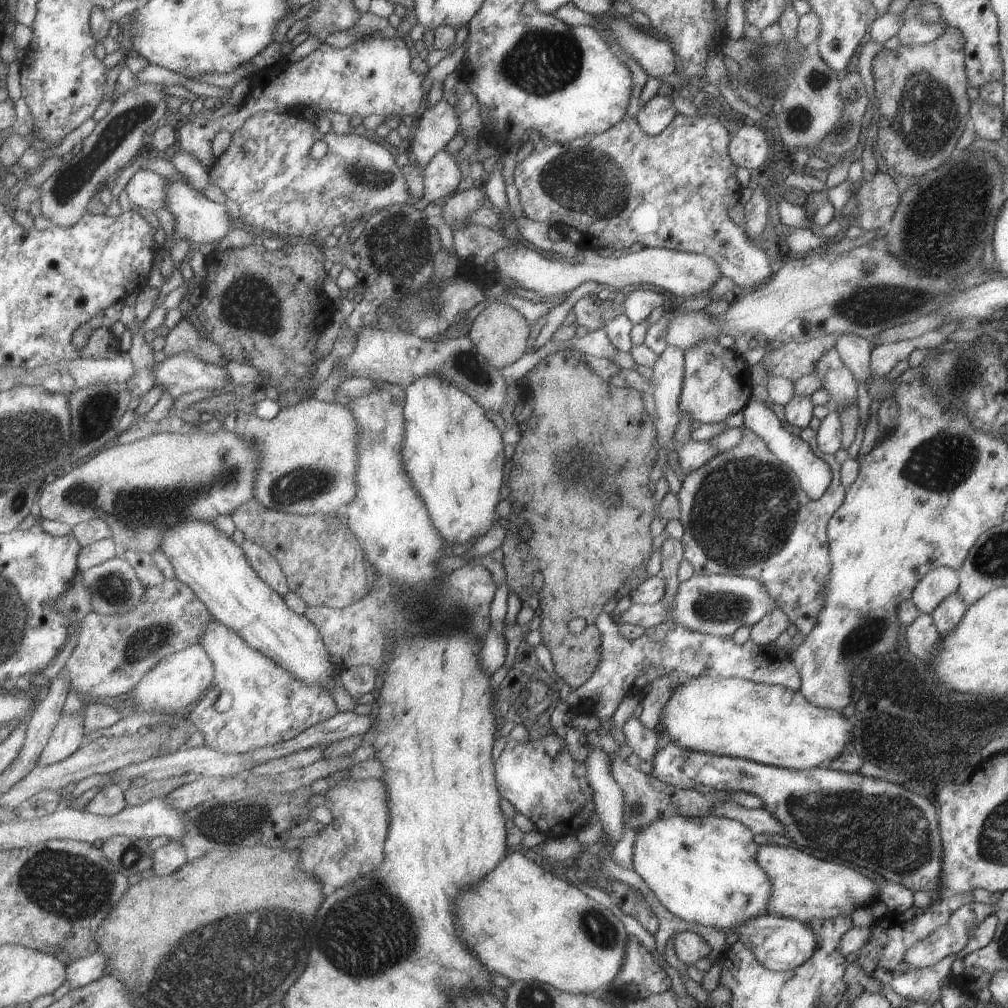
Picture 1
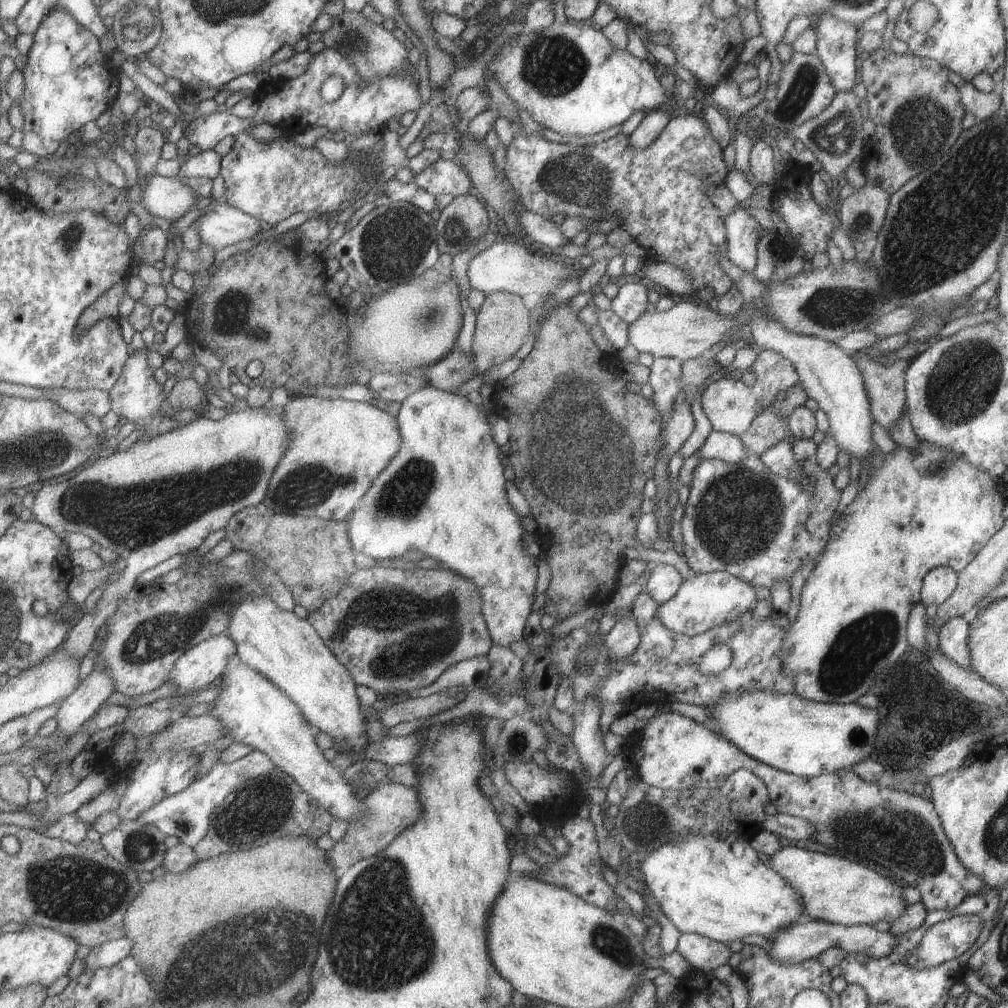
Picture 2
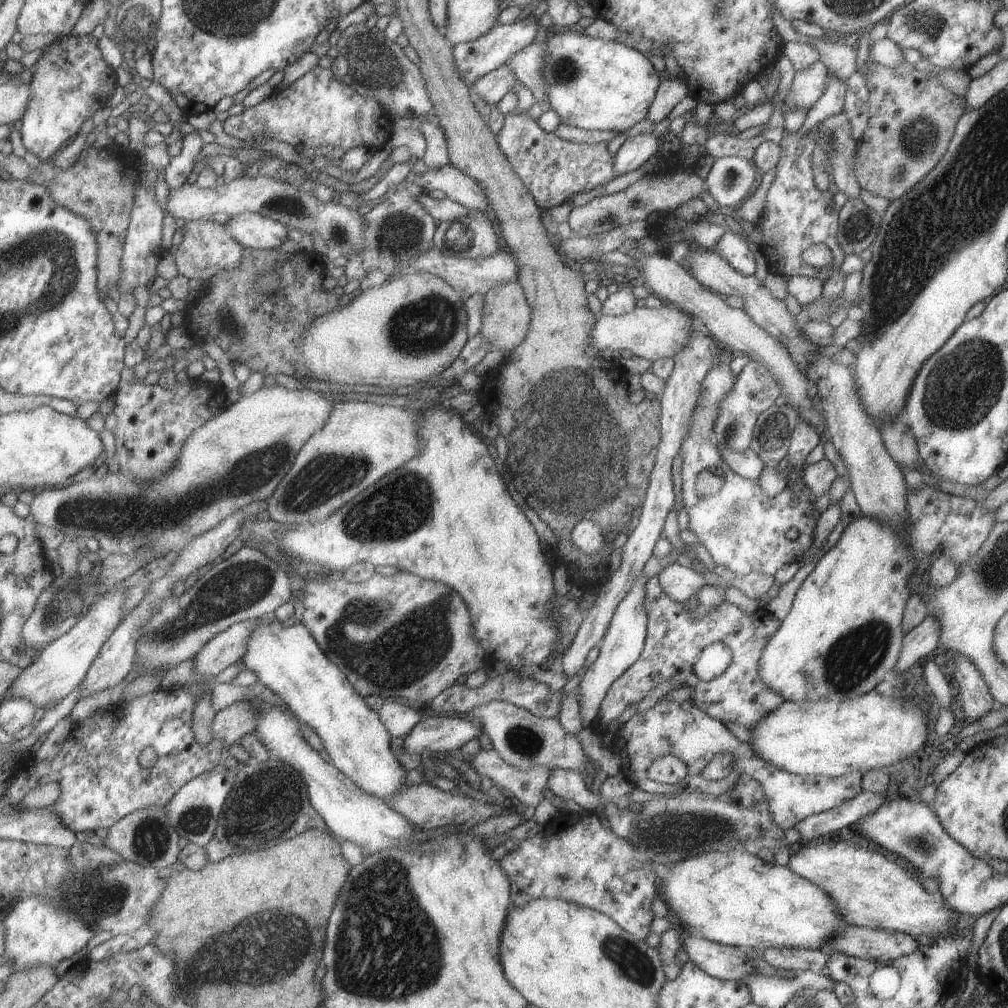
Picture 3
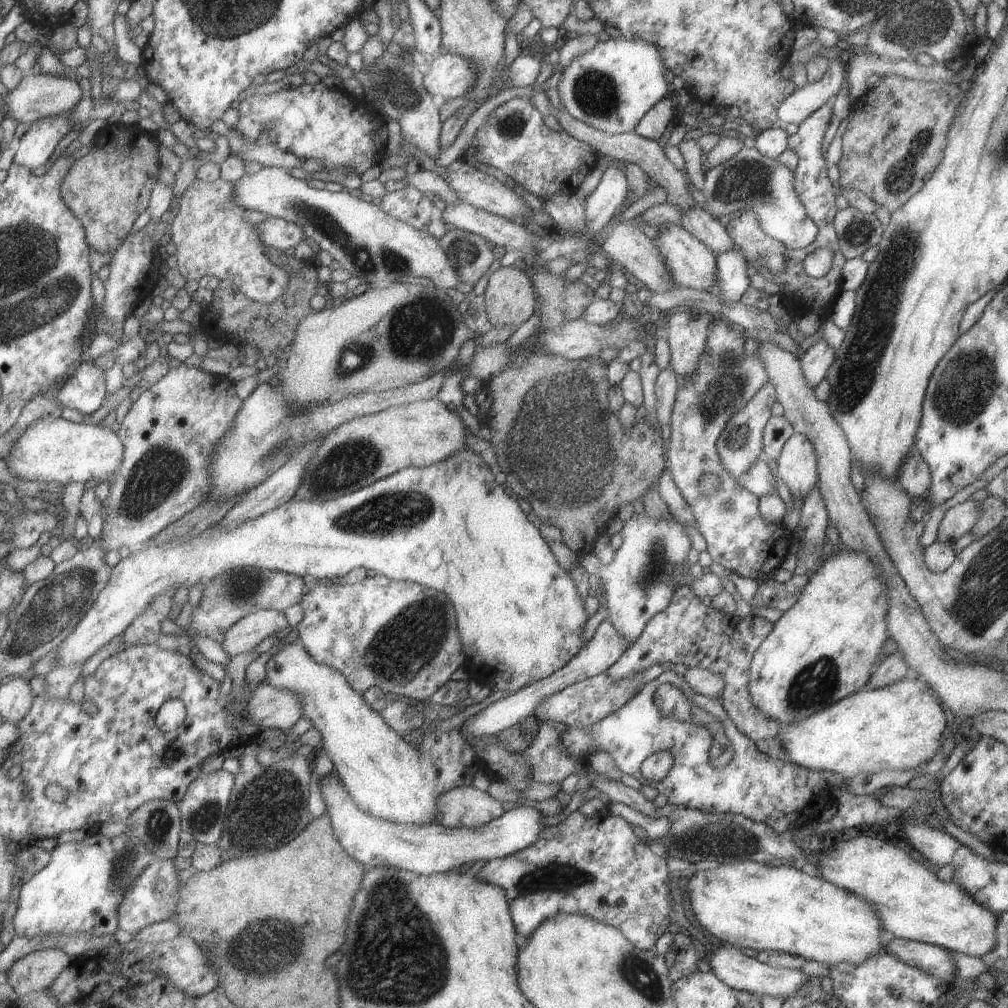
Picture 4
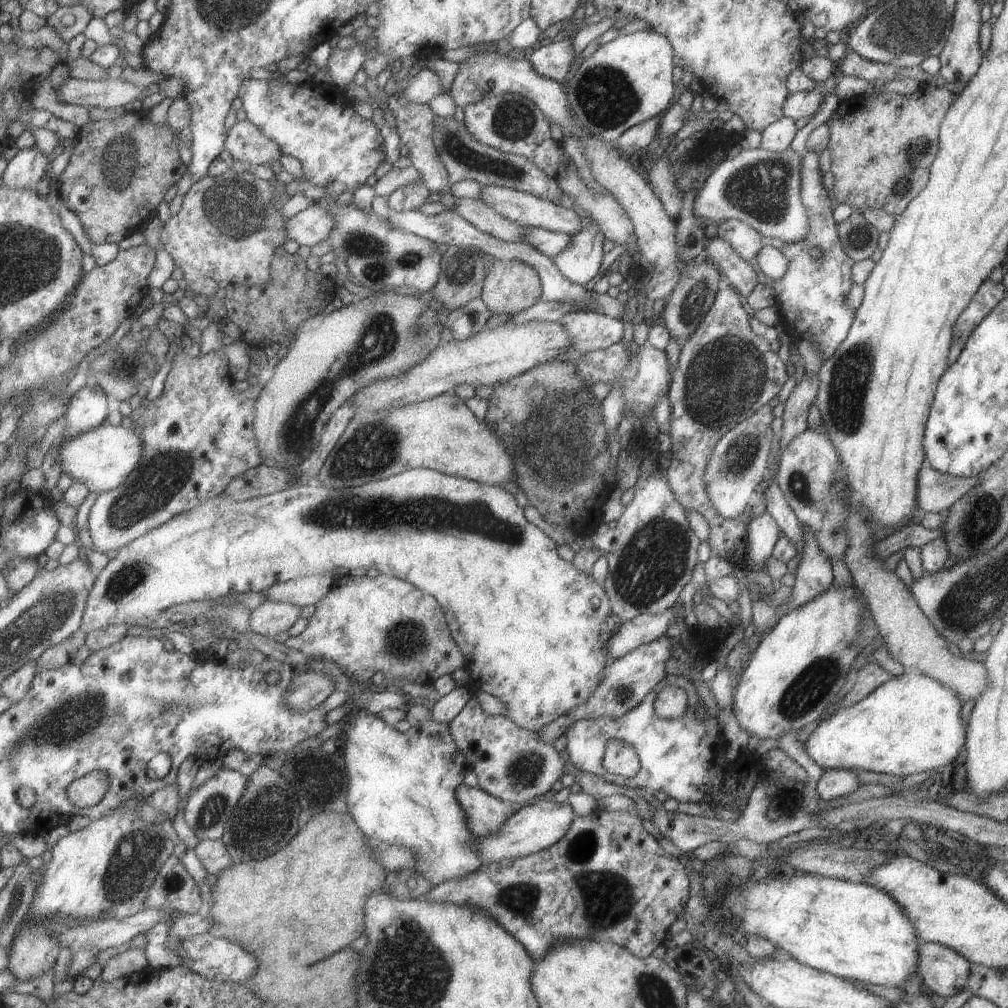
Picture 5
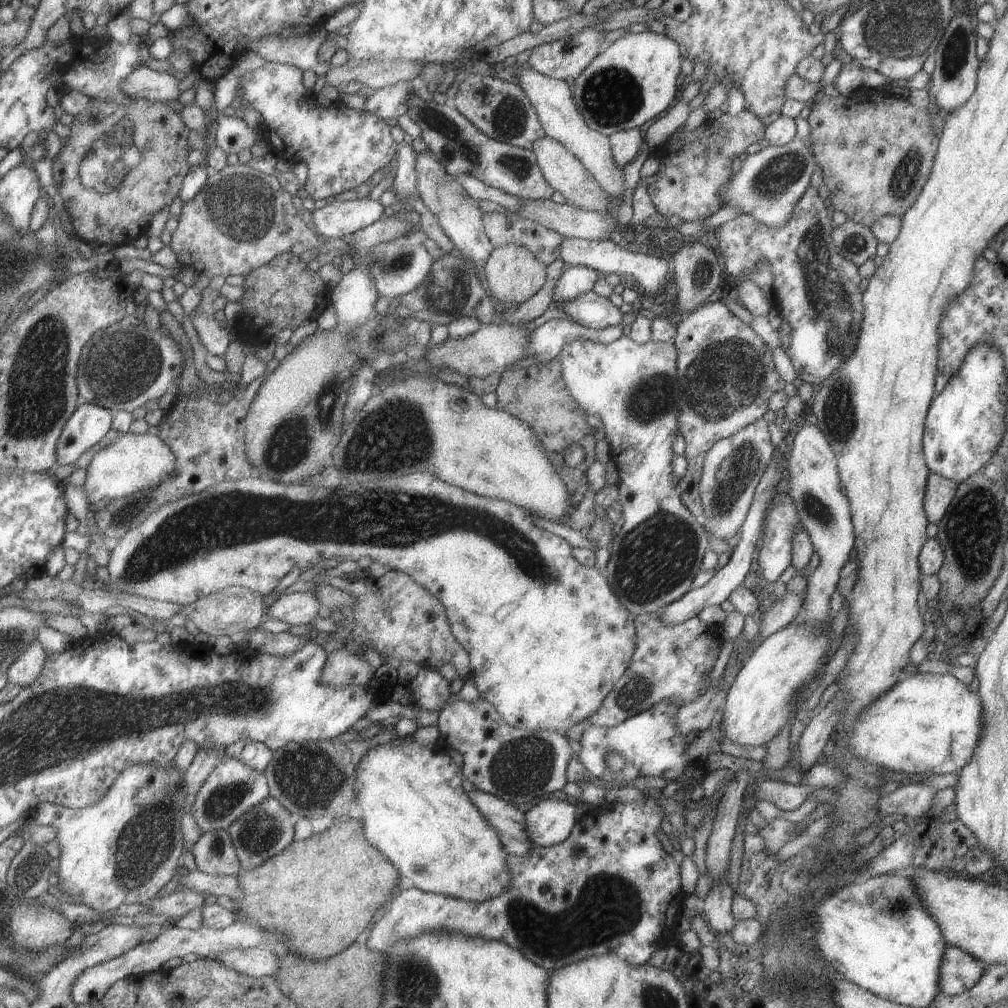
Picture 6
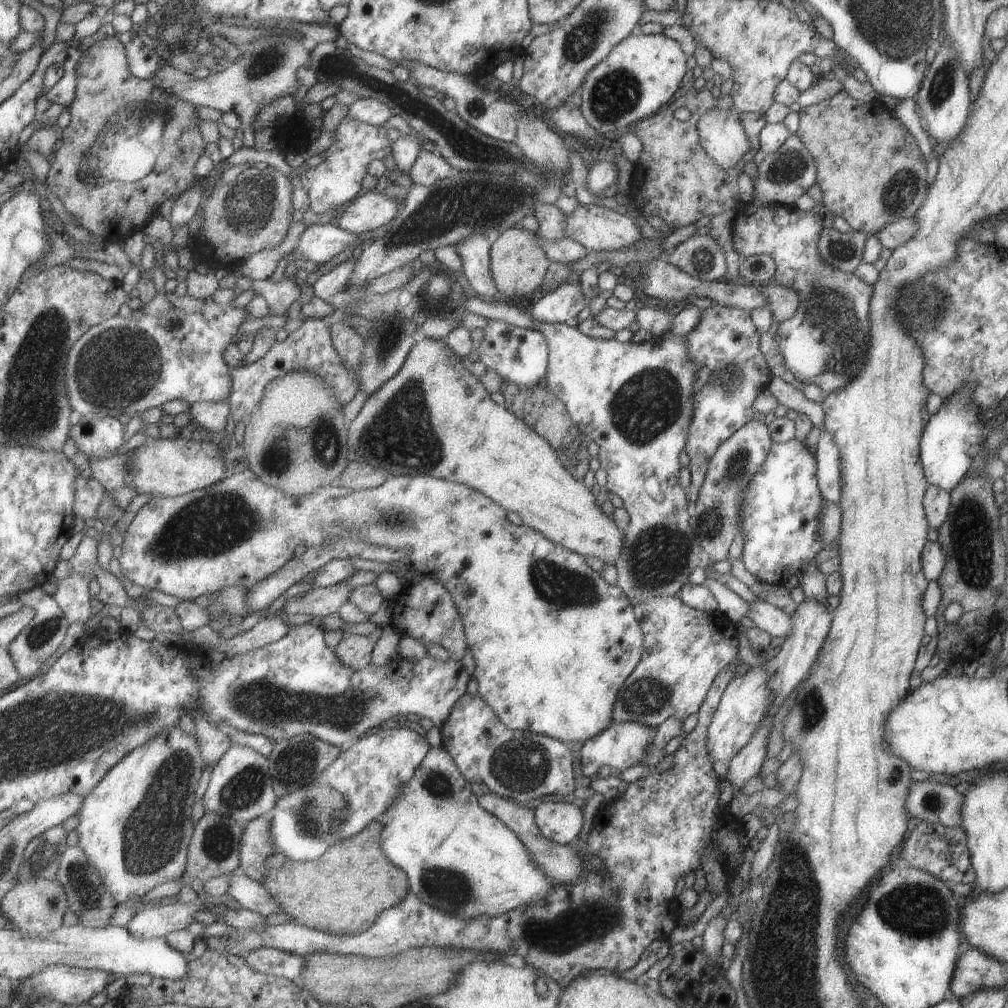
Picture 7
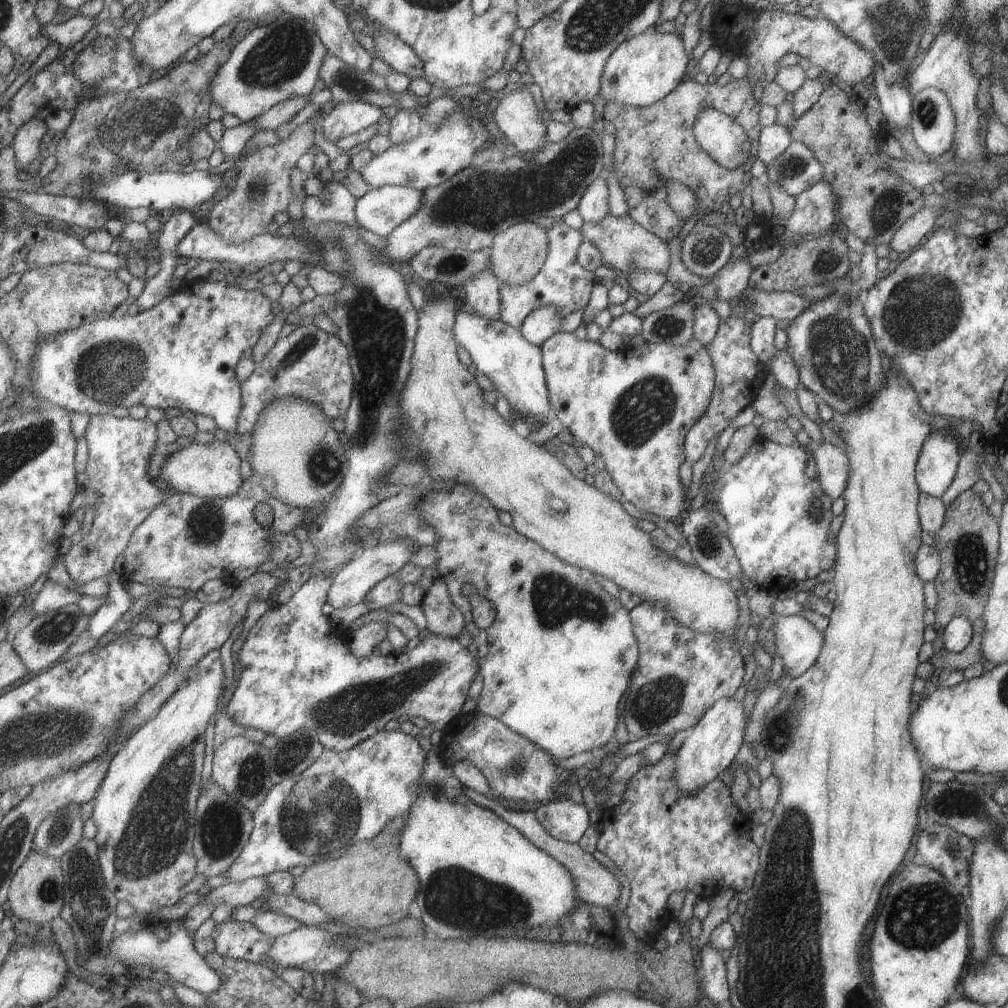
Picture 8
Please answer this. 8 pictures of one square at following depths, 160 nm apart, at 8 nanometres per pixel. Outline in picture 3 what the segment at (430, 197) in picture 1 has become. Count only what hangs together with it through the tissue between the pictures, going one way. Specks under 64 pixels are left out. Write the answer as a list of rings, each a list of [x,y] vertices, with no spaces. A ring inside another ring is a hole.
[[[449,162],[437,169],[427,169],[422,174],[415,174],[411,168],[404,183],[415,183],[426,193],[439,190],[448,200],[465,209],[489,212],[490,207],[481,188]]]

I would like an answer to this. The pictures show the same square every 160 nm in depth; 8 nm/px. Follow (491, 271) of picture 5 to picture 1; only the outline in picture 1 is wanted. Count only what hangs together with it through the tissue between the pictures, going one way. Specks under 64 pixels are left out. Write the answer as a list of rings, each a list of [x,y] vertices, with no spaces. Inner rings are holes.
[[[487,302],[487,305],[473,320],[467,336],[483,359],[495,369],[513,364],[528,348],[529,322],[517,310],[501,302]]]

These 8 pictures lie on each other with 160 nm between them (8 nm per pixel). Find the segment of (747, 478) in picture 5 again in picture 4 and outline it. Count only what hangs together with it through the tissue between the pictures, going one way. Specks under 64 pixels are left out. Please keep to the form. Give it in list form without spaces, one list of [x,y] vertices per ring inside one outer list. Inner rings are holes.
[[[765,381],[756,393],[723,425],[716,440],[716,451],[722,467],[725,467],[727,477],[738,479],[740,474],[747,471],[761,456],[762,430],[770,418],[769,408],[776,400],[776,392],[769,381]]]

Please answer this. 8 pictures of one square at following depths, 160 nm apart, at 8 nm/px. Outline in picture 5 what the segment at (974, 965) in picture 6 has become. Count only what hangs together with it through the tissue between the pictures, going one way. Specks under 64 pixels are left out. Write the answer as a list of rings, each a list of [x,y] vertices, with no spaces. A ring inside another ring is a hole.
[[[937,943],[918,944],[916,970],[933,993],[948,997],[957,994],[967,982],[970,962],[952,948]]]

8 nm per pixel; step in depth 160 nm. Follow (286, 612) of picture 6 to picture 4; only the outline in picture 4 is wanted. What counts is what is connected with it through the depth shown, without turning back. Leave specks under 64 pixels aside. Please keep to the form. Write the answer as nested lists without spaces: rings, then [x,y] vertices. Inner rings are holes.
[[[261,609],[236,620],[224,632],[220,645],[223,652],[231,658],[253,650],[266,636],[280,636],[288,629],[282,612]]]

